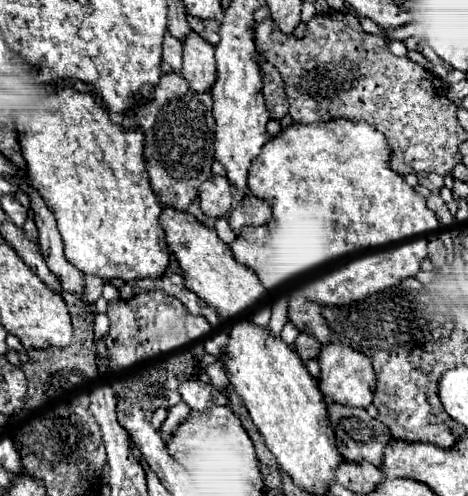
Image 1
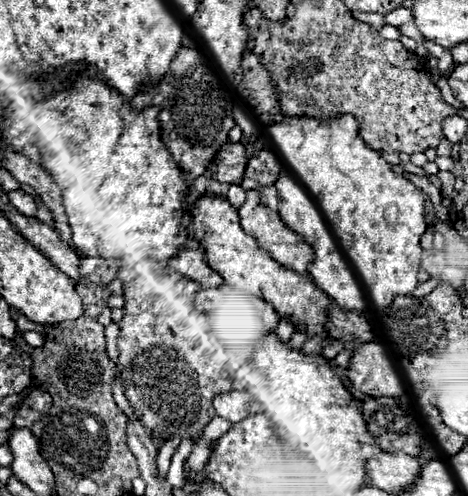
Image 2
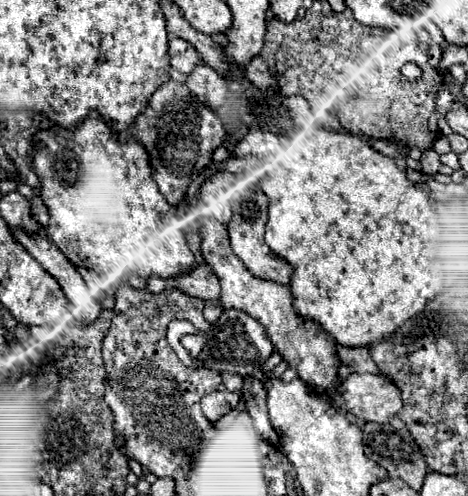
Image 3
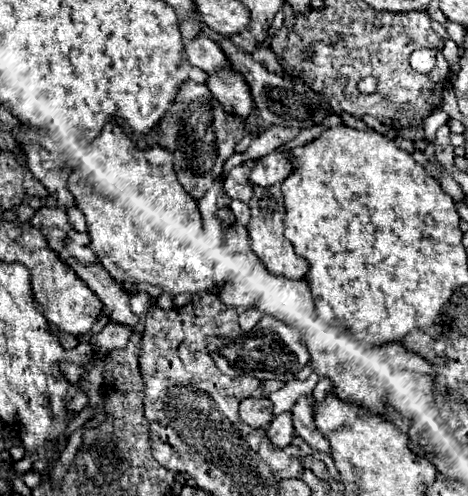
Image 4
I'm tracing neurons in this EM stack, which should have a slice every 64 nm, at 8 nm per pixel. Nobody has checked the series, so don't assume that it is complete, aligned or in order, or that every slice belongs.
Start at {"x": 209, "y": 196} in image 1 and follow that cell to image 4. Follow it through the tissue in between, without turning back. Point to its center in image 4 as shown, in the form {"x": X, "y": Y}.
{"x": 238, "y": 185}

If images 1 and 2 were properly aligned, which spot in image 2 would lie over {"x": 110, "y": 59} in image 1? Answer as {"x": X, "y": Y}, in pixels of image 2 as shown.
{"x": 119, "y": 35}

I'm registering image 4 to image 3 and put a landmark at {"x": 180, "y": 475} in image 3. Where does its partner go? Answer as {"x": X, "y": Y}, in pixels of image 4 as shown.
{"x": 222, "y": 484}

